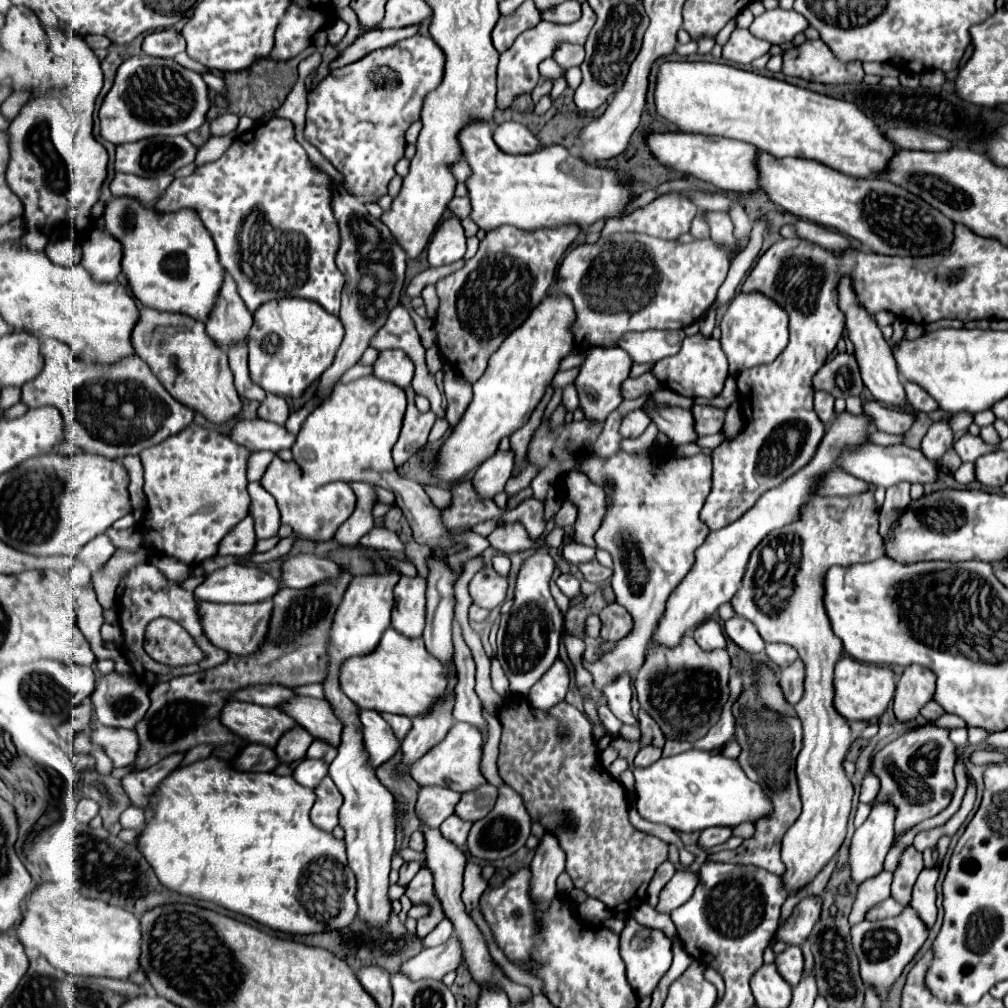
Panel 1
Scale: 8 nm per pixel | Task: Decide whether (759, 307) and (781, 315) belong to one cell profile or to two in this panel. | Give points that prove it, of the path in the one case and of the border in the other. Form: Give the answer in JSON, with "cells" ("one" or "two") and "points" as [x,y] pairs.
{"cells":"one","points":[[779,315]]}

